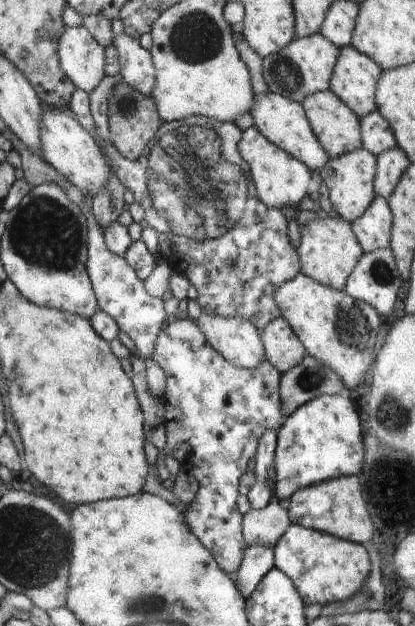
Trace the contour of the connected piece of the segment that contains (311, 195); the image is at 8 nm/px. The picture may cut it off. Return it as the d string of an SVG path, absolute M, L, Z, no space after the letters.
M312 172L311 174L312 177L304 199L298 202L297 208L291 210L287 217L288 222L294 221L298 225L298 231L302 231L310 221L316 221L320 217L339 216L329 200L329 189L320 172Z

